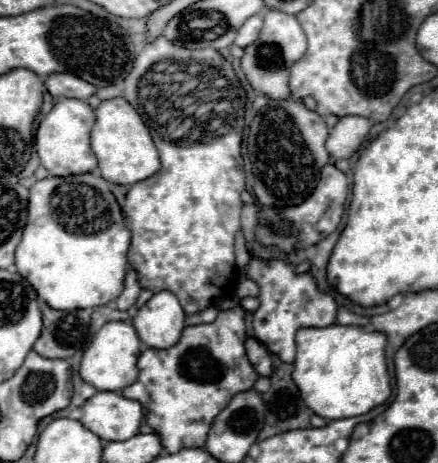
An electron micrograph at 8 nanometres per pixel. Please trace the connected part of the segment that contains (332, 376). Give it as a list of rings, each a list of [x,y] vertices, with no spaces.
[[[357,326],[301,328],[297,332],[297,356],[291,376],[303,402],[327,420],[361,416],[383,404],[391,396],[385,342],[385,334],[367,332]]]

